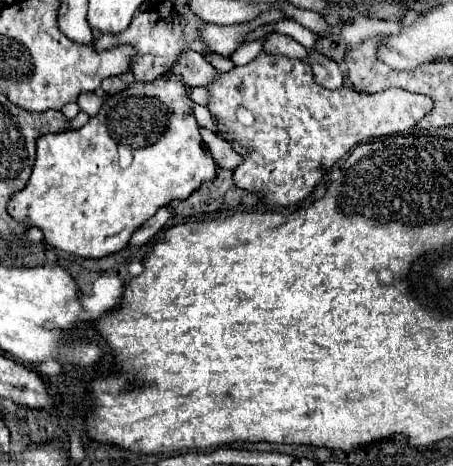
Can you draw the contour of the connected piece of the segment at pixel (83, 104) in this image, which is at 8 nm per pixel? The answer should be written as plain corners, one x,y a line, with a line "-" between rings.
93,92
81,93
79,99
77,99
77,103
79,103
79,107
81,107
83,111
87,111
89,115
96,115
103,104
103,98
98,97

